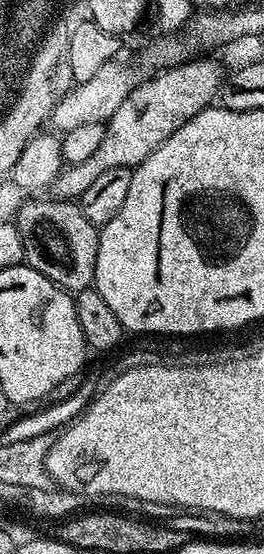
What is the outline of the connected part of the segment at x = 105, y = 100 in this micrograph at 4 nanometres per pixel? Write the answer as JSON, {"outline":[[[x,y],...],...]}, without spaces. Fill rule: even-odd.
{"outline":[[[167,33],[156,43],[151,43],[139,55],[139,60],[135,64],[119,63],[120,61],[112,61],[101,65],[101,69],[93,77],[89,77],[89,81],[84,83],[76,83],[59,104],[53,109],[49,123],[56,132],[66,133],[77,129],[79,125],[89,125],[90,123],[106,124],[108,119],[113,117],[113,113],[117,113],[117,105],[121,105],[121,101],[125,101],[125,97],[129,97],[129,93],[133,93],[133,89],[138,83],[145,79],[150,79],[152,75],[164,71],[166,67],[175,67],[179,62],[184,60],[184,53],[190,51],[189,44],[183,42],[182,34]]]}

